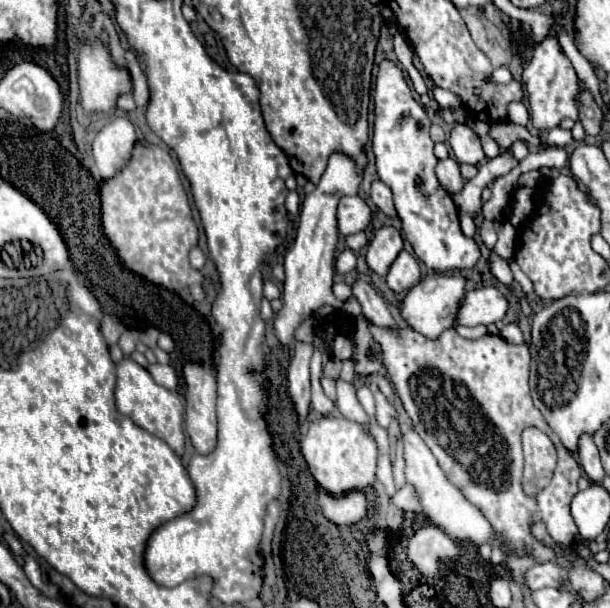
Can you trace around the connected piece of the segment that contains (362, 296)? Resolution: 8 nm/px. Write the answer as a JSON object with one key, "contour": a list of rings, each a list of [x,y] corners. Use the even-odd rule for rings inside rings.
{"contour":[[[356,281],[352,285],[352,293],[356,295],[356,299],[362,305],[362,313],[368,321],[372,321],[378,327],[386,327],[386,329],[398,329],[396,319],[392,317],[386,301],[376,293],[376,289],[368,283]]]}

